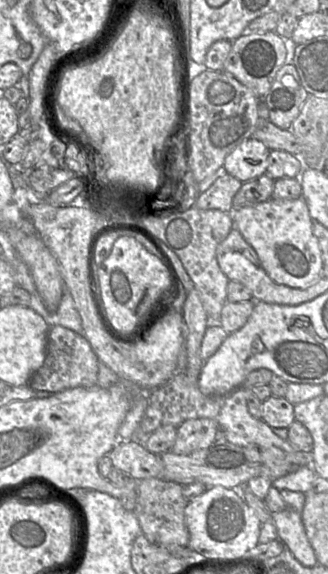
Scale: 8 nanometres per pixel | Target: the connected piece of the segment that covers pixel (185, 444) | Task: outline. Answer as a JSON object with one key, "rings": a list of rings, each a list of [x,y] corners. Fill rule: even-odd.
{"rings":[[[209,418],[189,419],[177,427],[177,435],[171,451],[190,454],[213,445],[218,424]]]}

